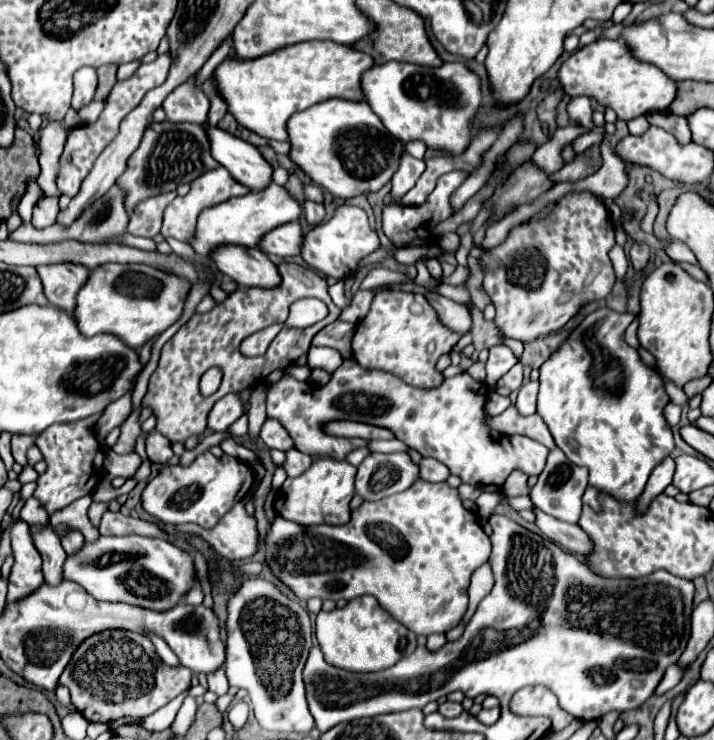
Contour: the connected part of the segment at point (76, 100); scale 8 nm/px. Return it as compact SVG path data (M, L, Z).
M82 67L74 73L74 97L72 97L72 107L80 109L88 105L94 99L94 91L98 85L96 69L92 67Z

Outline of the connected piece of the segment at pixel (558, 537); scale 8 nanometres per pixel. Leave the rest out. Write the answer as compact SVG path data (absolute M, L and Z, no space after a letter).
M538 509L534 513L536 513L536 525L540 527L540 531L556 545L562 545L566 551L574 555L582 555L582 557L586 557L594 549L592 539L588 537L588 533L580 529L580 525L562 523Z

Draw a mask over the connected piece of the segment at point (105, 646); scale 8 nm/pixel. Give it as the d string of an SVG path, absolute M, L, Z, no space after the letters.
M114 631L114 633L98 633L86 639L80 649L76 649L72 661L66 665L60 683L70 689L72 705L88 719L88 721L104 721L110 723L118 717L146 717L164 707L176 695L190 687L190 669L186 667L168 667L156 657L156 649L148 637L138 637L138 633Z

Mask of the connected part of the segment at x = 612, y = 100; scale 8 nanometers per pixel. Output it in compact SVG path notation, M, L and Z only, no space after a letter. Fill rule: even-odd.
M600 39L582 49L574 51L558 69L556 79L562 89L570 97L586 95L596 99L604 109L612 109L618 119L634 119L654 111L666 111L666 105L674 101L674 81L666 77L658 67L638 63L638 59L630 57L630 51L618 39Z

